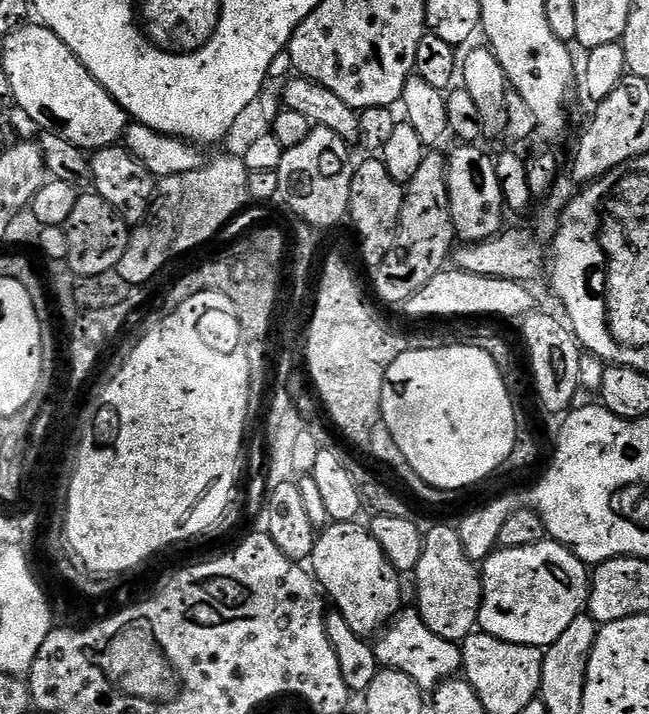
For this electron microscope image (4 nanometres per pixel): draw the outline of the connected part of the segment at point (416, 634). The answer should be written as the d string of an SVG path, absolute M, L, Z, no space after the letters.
M416 610L401 611L391 621L388 633L375 645L376 655L381 665L391 671L401 672L425 690L434 690L445 680L451 680L461 671L462 648L459 643L452 643L434 634L424 624Z

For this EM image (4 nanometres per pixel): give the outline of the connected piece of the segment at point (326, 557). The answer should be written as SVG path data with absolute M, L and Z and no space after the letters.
M337 521L323 529L312 551L311 564L325 595L330 596L339 615L346 618L347 625L359 636L370 636L399 613L401 577L381 550L379 539L370 536L360 522Z

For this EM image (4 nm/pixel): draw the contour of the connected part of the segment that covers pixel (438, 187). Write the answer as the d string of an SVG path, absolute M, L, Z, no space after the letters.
M429 151L411 173L412 181L406 184L402 223L398 228L398 240L405 249L420 244L420 250L431 254L441 250L448 252L452 242L457 239L448 207L446 160L436 152L439 151Z

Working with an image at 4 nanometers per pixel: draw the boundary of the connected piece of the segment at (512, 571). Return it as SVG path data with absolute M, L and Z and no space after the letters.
M541 542L539 544L531 544L530 546L522 546L521 548L500 548L499 550L493 551L492 555L489 556L487 560L483 561L482 579L483 595L480 597L479 631L483 633L483 635L493 636L498 642L505 644L525 644L527 648L537 650L547 649L548 645L553 644L558 638L562 638L566 626L570 626L570 622L574 622L574 618L581 615L590 591L589 569L581 564L580 559L572 555L567 548L555 542Z

